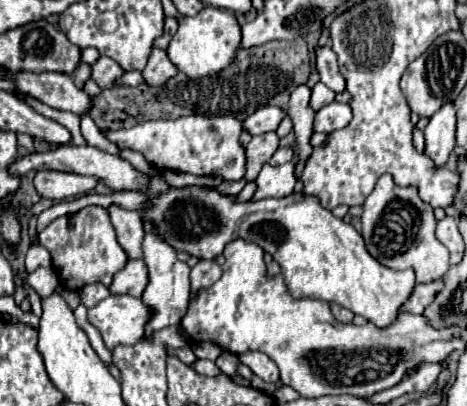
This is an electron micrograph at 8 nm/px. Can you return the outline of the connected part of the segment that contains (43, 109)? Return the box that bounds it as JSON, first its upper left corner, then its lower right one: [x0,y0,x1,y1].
[22,97,86,145]

